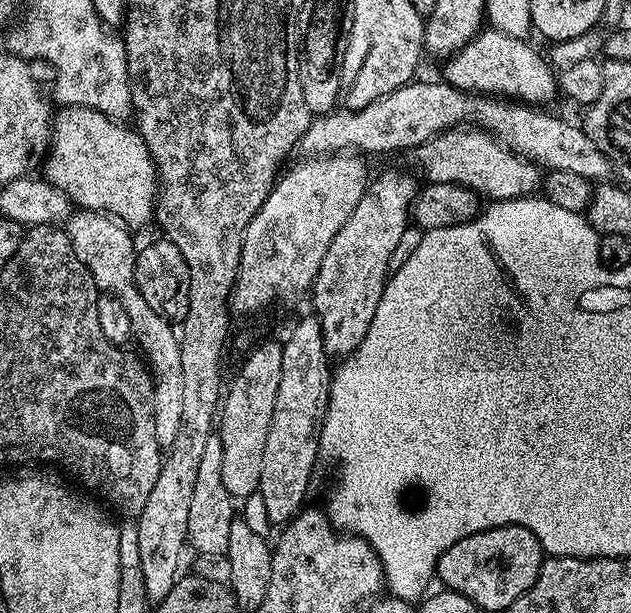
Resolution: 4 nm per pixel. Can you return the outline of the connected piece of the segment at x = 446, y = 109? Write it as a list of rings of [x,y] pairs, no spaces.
[[[414,80],[367,104],[367,108],[362,110],[341,108],[314,117],[300,140],[299,150],[305,156],[335,154],[350,148],[357,152],[367,150],[371,154],[389,154],[392,150],[412,151],[445,130],[456,130],[468,124],[485,131],[508,150],[515,151],[521,158],[528,158],[546,171],[575,172],[575,176],[583,176],[599,184],[613,174],[613,165],[607,156],[599,152],[591,136],[587,136],[580,125],[572,126],[567,119],[544,114],[541,110],[544,109],[525,104],[508,104],[489,96],[474,96],[464,90],[456,90],[444,80]]]

